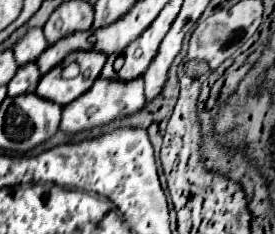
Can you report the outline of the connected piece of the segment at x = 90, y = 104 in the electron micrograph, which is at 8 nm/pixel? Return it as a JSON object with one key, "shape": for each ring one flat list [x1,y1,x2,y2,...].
{"shape":[[95,78,95,82,91,84,91,88,81,94,79,98,75,98,73,102,65,104,61,108,61,130,65,132,81,132,85,128,91,126,99,126,99,124,107,124,119,116,127,116,137,112,145,102,145,94,143,94,143,78,137,80,121,80,121,78]]}

